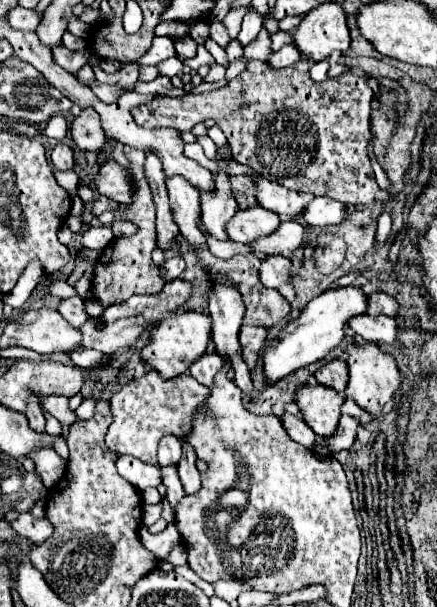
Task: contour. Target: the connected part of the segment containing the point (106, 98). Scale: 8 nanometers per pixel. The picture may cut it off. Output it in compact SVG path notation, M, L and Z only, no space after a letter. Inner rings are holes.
M93 81L89 83L89 87L95 91L95 95L103 101L103 103L113 103L121 97L123 89L119 85L105 85L105 83L99 83L99 81Z

